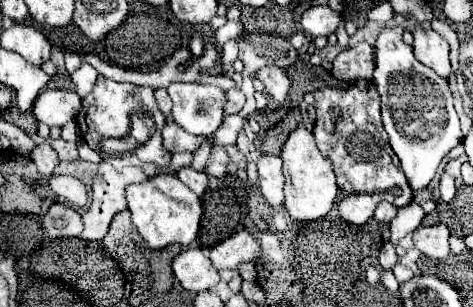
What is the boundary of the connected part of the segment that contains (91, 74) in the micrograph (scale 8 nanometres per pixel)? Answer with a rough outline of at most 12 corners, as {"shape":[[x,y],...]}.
{"shape":[[82,61],[70,75],[80,97],[86,97],[96,81],[98,71]]}

